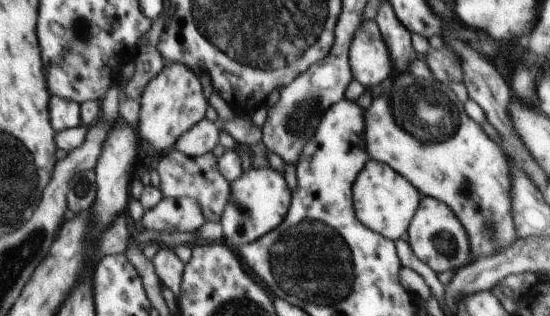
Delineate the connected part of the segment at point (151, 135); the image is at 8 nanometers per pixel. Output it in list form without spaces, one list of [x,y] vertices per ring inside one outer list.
[[[162,63],[162,68],[156,77],[152,78],[144,88],[140,98],[140,110],[138,119],[138,134],[144,145],[150,145],[152,151],[163,155],[174,149],[177,139],[186,133],[194,124],[197,124],[206,115],[209,103],[202,92],[200,77],[189,67],[182,64]]]

